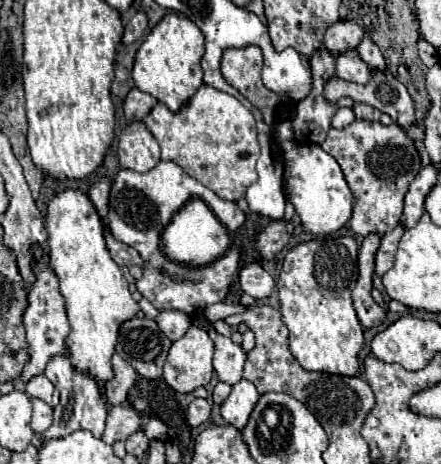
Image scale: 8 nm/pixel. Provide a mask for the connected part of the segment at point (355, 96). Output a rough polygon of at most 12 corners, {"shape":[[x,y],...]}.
{"shape":[[371,71],[367,85],[331,79],[325,99],[351,97],[409,129],[413,101],[389,71]]}

